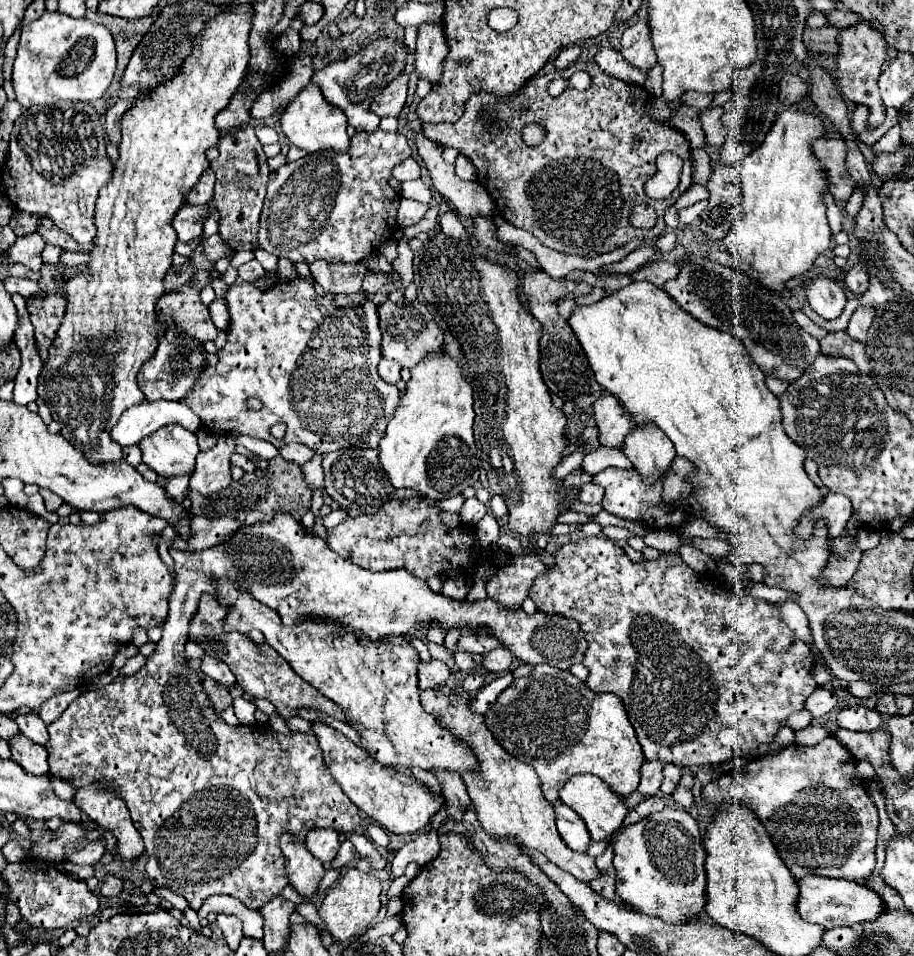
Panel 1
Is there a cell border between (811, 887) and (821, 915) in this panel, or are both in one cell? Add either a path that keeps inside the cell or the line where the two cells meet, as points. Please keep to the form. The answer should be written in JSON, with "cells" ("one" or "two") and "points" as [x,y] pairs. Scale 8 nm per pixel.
{"cells":"one","points":[[811,904]]}

